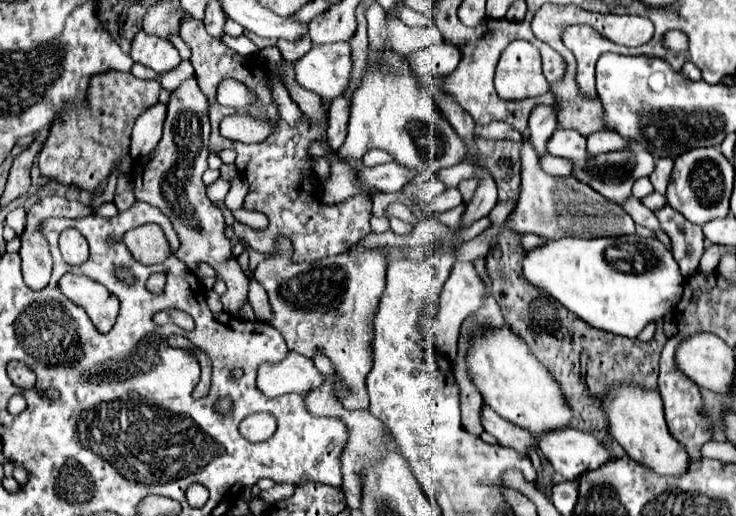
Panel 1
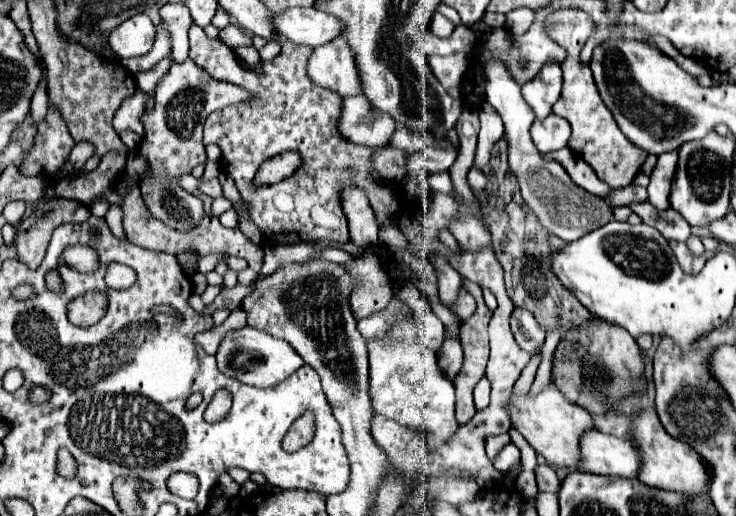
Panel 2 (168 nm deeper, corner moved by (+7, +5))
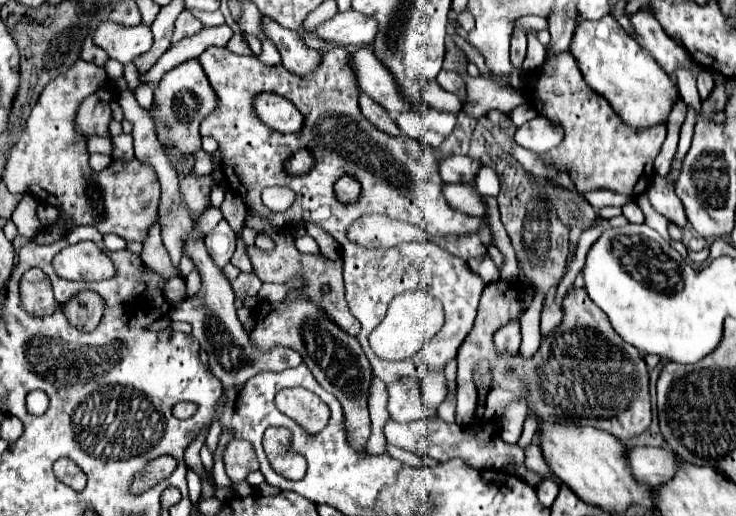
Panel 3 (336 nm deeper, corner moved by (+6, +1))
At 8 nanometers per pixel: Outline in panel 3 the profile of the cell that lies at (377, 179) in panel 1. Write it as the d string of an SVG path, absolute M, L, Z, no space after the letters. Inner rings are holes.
M451 155L441 161L439 173L445 183L469 183L477 177L481 163L467 155Z

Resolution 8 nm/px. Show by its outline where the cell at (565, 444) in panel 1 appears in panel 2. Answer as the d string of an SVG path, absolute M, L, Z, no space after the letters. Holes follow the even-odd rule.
M596 429L582 433L580 463L576 471L634 477L636 467L640 467L640 459L636 459L636 447L632 447L632 441L600 433Z

